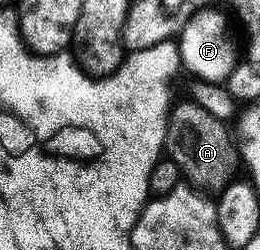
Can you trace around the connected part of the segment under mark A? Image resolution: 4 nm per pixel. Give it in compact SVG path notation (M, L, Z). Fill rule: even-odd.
M184 101L181 105L173 104L171 106L169 115L168 115L168 135L166 138L166 153L167 156L173 161L174 164L180 169L181 174L186 178L187 184L191 185L192 188L203 191L208 195L219 195L228 185L232 184L233 181L237 180L238 173L236 173L236 168L239 170L242 165L242 158L238 152L237 142L234 140L233 134L232 137L228 134L228 129L207 109L204 105L195 105L192 101Z

